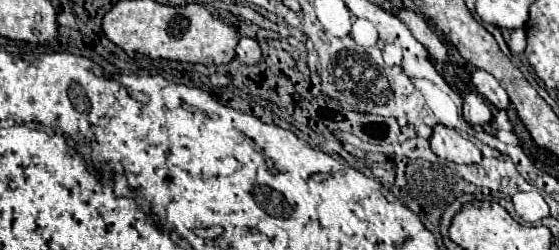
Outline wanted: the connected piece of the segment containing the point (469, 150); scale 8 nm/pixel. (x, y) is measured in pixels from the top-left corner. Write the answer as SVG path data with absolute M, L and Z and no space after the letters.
M437 124L433 128L433 136L429 142L431 142L431 150L443 160L449 160L455 164L479 164L481 162L479 148L471 140L455 132L453 128L447 128L443 124Z

